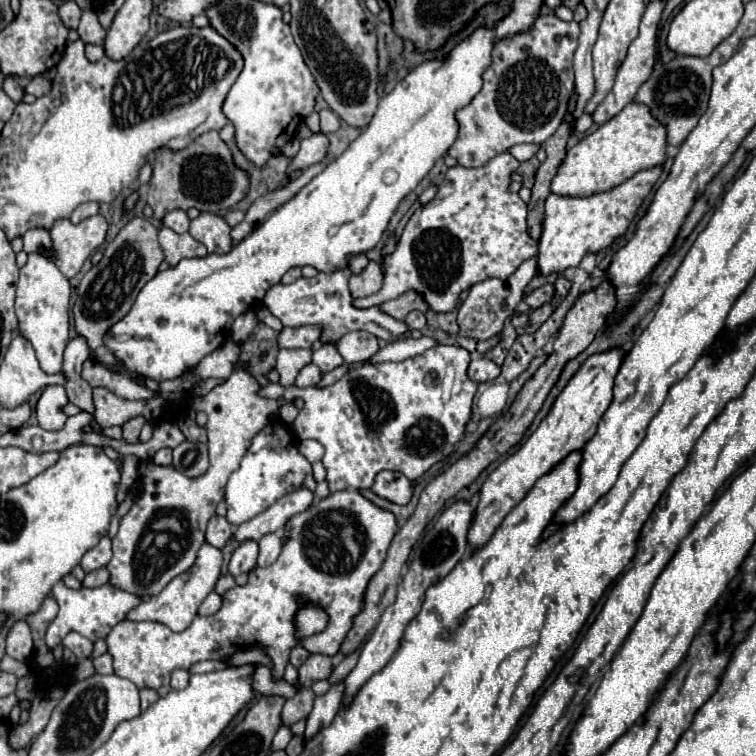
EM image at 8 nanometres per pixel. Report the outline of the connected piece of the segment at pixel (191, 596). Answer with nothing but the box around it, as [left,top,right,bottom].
[126,543,222,631]

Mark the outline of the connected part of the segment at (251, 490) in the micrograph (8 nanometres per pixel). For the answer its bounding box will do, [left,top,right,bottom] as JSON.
[224,419,312,527]

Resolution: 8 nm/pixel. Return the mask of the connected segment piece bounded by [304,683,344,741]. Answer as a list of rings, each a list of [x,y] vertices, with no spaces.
[[[332,685],[330,691],[322,697],[316,697],[314,701],[314,709],[306,719],[306,729],[304,729],[304,741],[312,739],[312,735],[316,735],[316,731],[328,727],[328,723],[332,723],[332,719],[336,717],[340,705],[342,705],[342,693],[344,693],[344,685]]]

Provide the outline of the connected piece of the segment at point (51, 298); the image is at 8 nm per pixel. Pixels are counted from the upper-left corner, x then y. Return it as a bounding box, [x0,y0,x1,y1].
[16,253,70,373]

